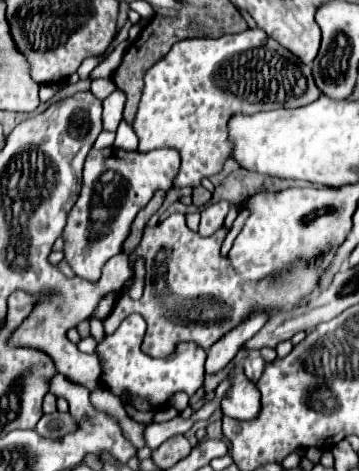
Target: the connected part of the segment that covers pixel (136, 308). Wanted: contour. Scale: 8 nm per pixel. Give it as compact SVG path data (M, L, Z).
M173 213L155 227L145 227L137 249L129 255L131 265L135 259L145 261L143 297L133 301L125 293L119 295L113 313L103 321L105 333L111 335L127 315L141 313L147 321L147 335L143 341L143 351L147 355L169 357L179 343L197 343L199 347L209 349L221 335L231 331L239 319L243 319L247 303L291 309L303 295L307 295L307 291L311 291L311 287L315 287L321 267L315 267L315 271L295 271L295 275L283 279L283 283L255 283L255 287L237 289L239 285L235 285L227 259L219 255L225 235L227 231L221 229L213 237L201 237L187 227L183 213Z

